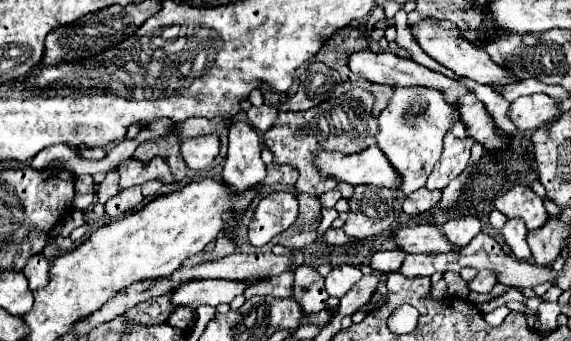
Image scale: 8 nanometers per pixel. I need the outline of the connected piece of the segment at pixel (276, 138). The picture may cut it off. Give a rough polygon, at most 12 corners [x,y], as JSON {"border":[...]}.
{"border":[[334,100],[280,112],[262,134],[274,162],[294,166],[296,192],[320,196],[350,184],[322,180],[314,150],[362,152],[376,118]]}

